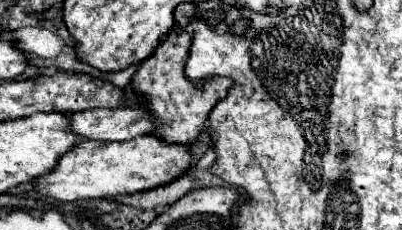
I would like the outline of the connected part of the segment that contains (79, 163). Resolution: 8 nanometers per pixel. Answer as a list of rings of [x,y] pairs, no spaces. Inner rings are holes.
[[[141,135],[131,141],[111,143],[95,143],[83,139],[61,157],[59,165],[51,173],[35,179],[33,185],[39,191],[39,195],[47,195],[57,201],[113,199],[121,193],[139,193],[171,183],[185,175],[193,159],[195,157],[189,145],[169,143],[155,135]]]

